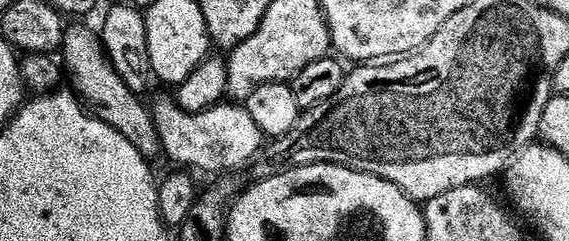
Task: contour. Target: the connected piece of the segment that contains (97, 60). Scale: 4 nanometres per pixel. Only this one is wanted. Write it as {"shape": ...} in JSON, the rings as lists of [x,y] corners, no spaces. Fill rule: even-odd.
{"shape":[[[83,22],[75,23],[77,24],[72,28],[70,25],[64,31],[61,49],[66,75],[68,72],[72,76],[70,87],[81,97],[90,115],[105,122],[113,130],[117,130],[117,134],[121,134],[129,142],[133,142],[133,146],[137,146],[142,156],[154,158],[155,155],[160,155],[161,145],[152,109],[143,108],[142,102],[139,101],[142,99],[115,72],[115,68],[104,51],[100,33],[96,29],[94,32],[93,29],[86,28]],[[65,63],[67,63],[67,68]]]}

